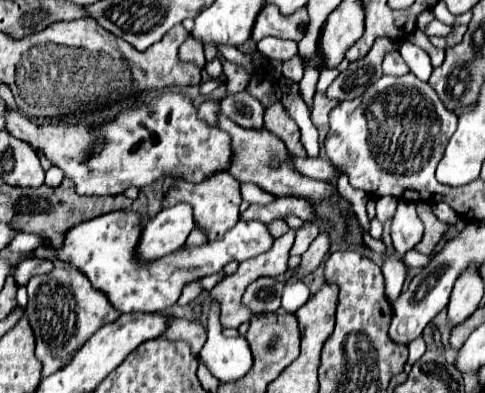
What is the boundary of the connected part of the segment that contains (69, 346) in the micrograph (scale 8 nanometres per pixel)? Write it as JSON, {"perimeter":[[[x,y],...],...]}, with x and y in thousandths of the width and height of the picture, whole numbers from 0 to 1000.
{"perimeter":[[[113,674],[97,700],[64,705],[56,720],[56,746],[60,776],[52,796],[76,863],[72,903],[89,924],[89,959],[130,939],[151,913],[159,888],[171,883],[204,832],[237,817],[249,802],[208,746],[188,735],[188,720],[179,705],[171,705],[171,695],[159,695],[159,684],[134,674]]]}

